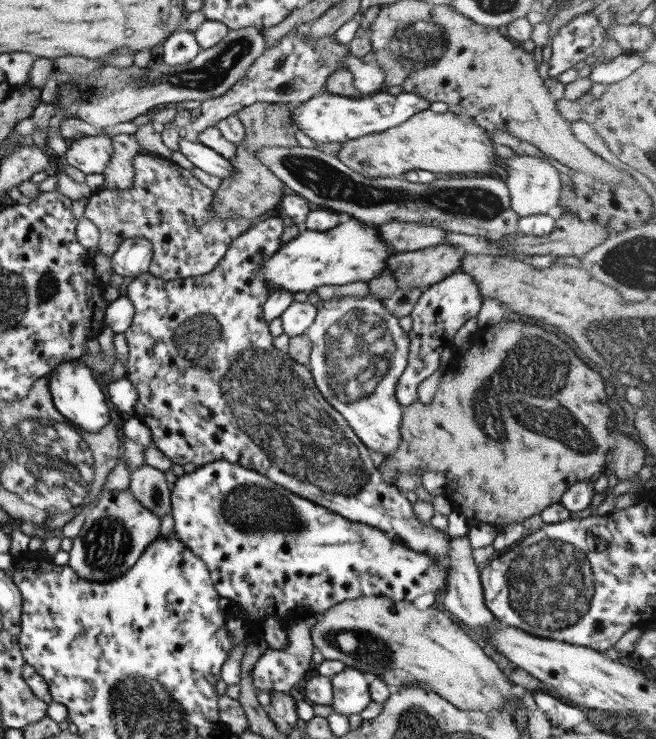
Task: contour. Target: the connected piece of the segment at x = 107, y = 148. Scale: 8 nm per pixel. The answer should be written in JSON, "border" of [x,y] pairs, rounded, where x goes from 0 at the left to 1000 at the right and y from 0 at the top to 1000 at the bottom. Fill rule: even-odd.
{"border":[[[160,177],[146,184],[128,184],[105,194],[99,212],[102,222],[128,235],[157,235],[174,206],[171,188]]]}

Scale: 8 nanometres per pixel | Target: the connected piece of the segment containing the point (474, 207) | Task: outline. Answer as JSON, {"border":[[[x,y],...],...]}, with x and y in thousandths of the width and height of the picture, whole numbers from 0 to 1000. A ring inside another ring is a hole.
{"border":[[[416,198],[409,211],[402,212],[398,207],[404,204],[402,200],[393,206],[393,211],[401,212],[398,221],[413,230],[436,252],[436,257],[441,260],[448,260],[453,264],[457,264],[460,268],[465,268],[470,273],[476,273],[476,276],[488,276],[494,283],[502,283],[514,287],[520,291],[537,292],[537,295],[547,296],[553,302],[563,303],[588,303],[590,300],[598,300],[599,298],[610,298],[616,300],[636,300],[637,303],[648,303],[649,306],[666,306],[674,311],[684,311],[686,314],[701,314],[701,317],[721,317],[729,319],[736,319],[742,325],[767,325],[767,322],[776,322],[776,319],[782,319],[785,314],[788,314],[788,300],[791,299],[791,292],[787,290],[785,284],[780,284],[779,280],[779,268],[776,264],[776,254],[773,249],[764,242],[753,241],[752,238],[745,240],[721,240],[713,241],[704,240],[695,242],[665,242],[652,249],[643,249],[636,246],[625,246],[619,244],[619,241],[604,241],[604,240],[576,240],[567,241],[552,238],[546,235],[540,229],[530,227],[514,211],[512,208],[505,208],[500,206],[486,204],[485,202],[477,200],[465,200],[454,198],[447,199],[425,199]]]}

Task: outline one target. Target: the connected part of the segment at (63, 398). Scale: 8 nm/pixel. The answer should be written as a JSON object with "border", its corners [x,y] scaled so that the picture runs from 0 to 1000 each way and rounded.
{"border":[[[104,487],[95,490],[78,502],[73,522],[84,553],[101,571],[119,576],[130,585],[149,587],[171,568],[168,564],[168,549],[162,545],[162,536],[155,530],[157,516],[145,510],[134,495]]]}

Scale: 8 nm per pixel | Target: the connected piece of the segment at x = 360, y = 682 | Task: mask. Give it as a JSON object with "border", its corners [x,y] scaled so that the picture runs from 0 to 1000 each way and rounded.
{"border":[[[535,901],[505,916],[508,946],[505,955],[511,963],[520,966],[549,966],[567,943],[561,931],[556,911]]]}

